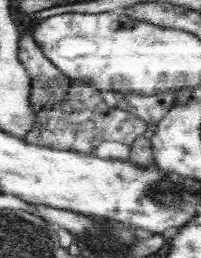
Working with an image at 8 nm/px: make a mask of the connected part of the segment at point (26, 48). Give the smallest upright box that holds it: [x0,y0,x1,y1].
[19,25,148,154]

